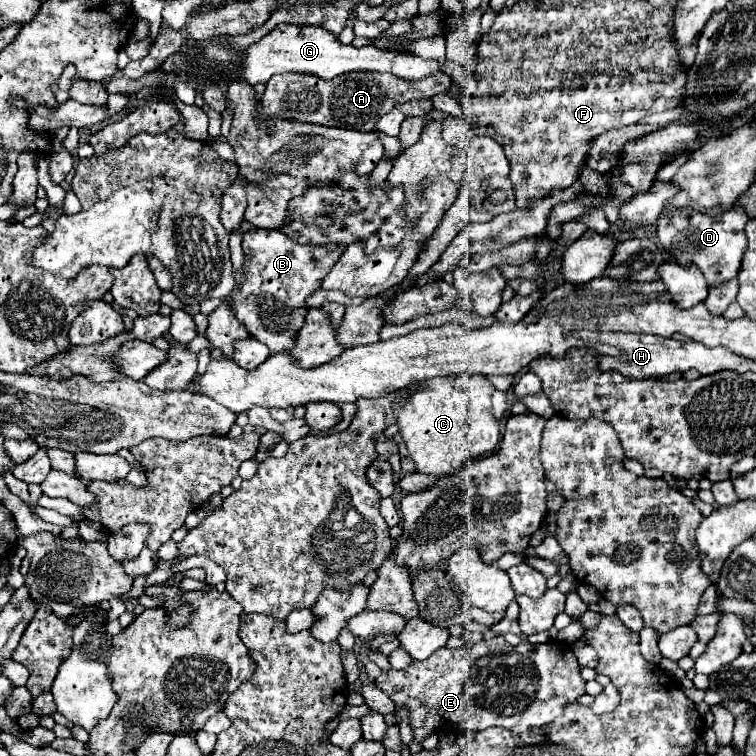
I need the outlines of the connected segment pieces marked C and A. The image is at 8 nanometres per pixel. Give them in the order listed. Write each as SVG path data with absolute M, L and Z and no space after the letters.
M460 375L458 379L452 377L434 377L426 381L426 389L416 389L410 393L404 405L396 407L400 435L410 451L410 459L416 463L416 469L426 475L444 477L458 473L468 459L492 453L500 441L500 423L492 415L490 397L494 393L492 383L482 375Z
M282 73L274 75L258 101L258 121L262 117L286 117L286 121L302 121L324 127L342 127L356 131L372 131L374 125L386 115L396 103L404 103L410 99L434 97L442 91L448 91L452 85L452 77L446 73L436 73L422 81L402 81L390 73L346 73L338 75L330 81L312 75L300 73Z

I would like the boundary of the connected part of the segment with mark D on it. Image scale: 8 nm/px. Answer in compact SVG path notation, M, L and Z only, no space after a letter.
M731 207L718 217L702 215L694 209L676 209L668 223L664 219L658 219L658 241L678 265L688 267L690 263L694 263L704 273L708 285L720 285L738 275L740 261L746 249L746 221L748 215L741 207Z

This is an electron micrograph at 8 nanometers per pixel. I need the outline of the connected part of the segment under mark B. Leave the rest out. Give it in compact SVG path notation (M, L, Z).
M250 229L250 231L246 231L242 235L242 247L244 247L244 255L246 255L246 247L248 247L248 255L244 257L242 269L234 273L236 287L230 293L228 301L232 303L232 309L234 309L236 317L238 317L238 321L242 321L246 325L246 329L250 331L250 335L254 339L268 345L268 349L272 353L288 351L294 345L296 331L304 323L306 297L310 293L314 293L316 289L320 289L322 277L326 277L326 273L338 261L344 247L342 245L326 245L326 247L316 249L312 245L298 245L298 243L294 243L292 239L288 239L284 233L280 233L276 229L274 231L270 231L270 229Z

